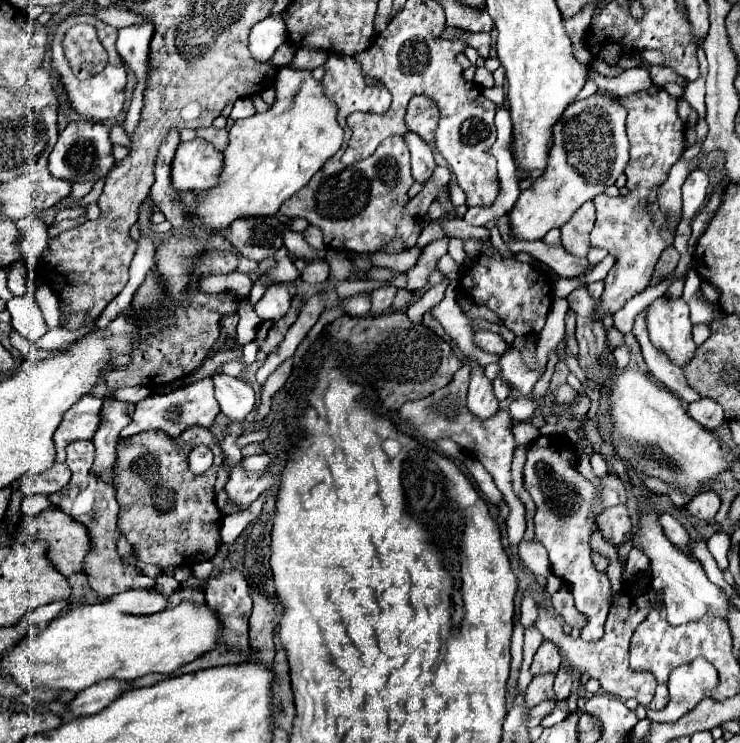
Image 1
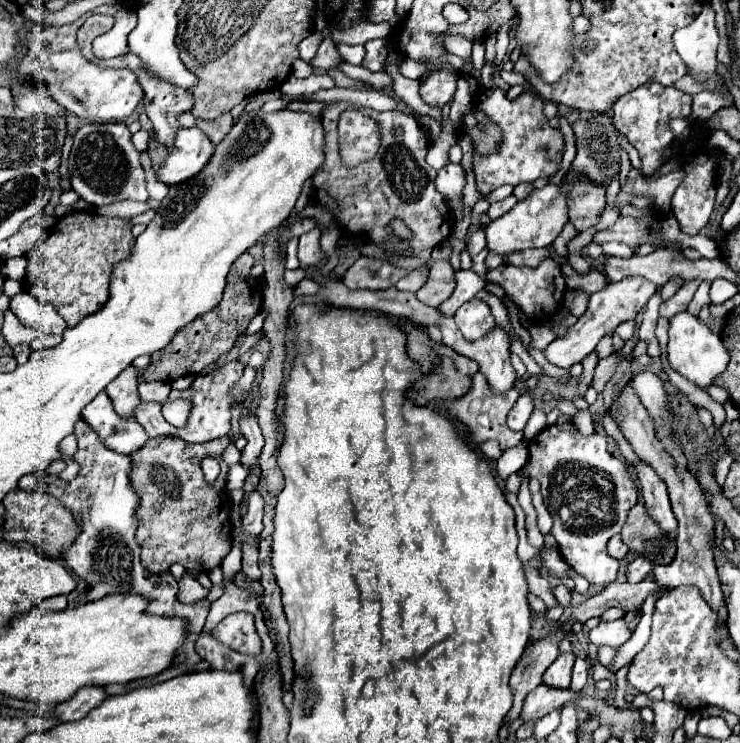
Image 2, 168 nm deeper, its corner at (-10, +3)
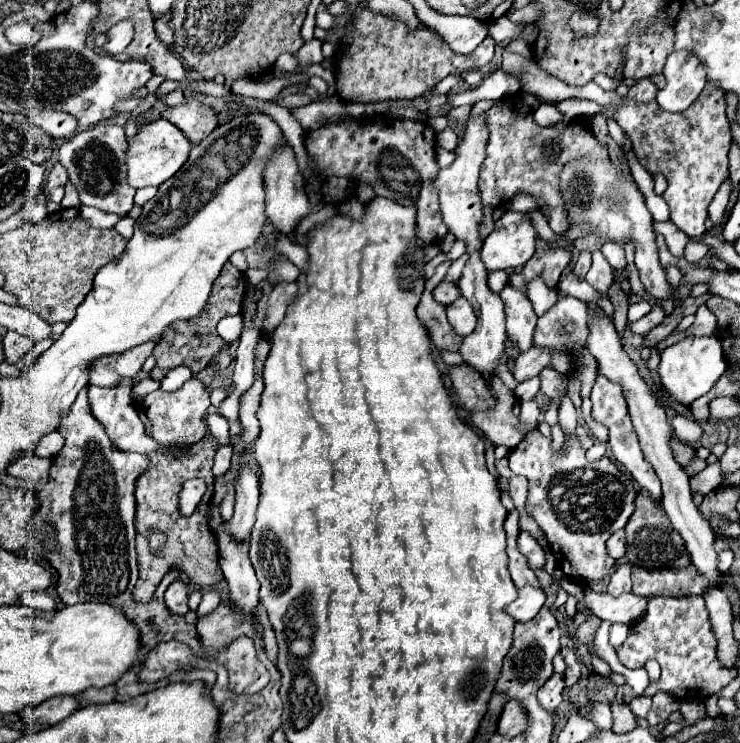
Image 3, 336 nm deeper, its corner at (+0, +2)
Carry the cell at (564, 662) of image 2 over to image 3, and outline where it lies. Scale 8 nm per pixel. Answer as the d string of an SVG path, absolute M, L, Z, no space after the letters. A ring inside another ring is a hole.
M552 674L550 680L540 688L538 692L538 702L544 710L554 712L556 706L562 702L562 690L564 690L564 680L558 674Z

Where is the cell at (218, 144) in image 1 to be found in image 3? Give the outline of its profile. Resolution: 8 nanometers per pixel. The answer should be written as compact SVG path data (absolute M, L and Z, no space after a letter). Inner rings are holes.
M194 98L184 100L180 106L168 106L162 118L178 126L192 144L200 144L218 126L214 110Z

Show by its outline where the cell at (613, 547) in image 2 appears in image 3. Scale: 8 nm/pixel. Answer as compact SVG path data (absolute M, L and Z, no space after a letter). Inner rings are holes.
M618 530L616 534L612 534L610 538L608 538L608 554L612 556L612 558L622 558L624 554L626 554L626 532L624 530Z

